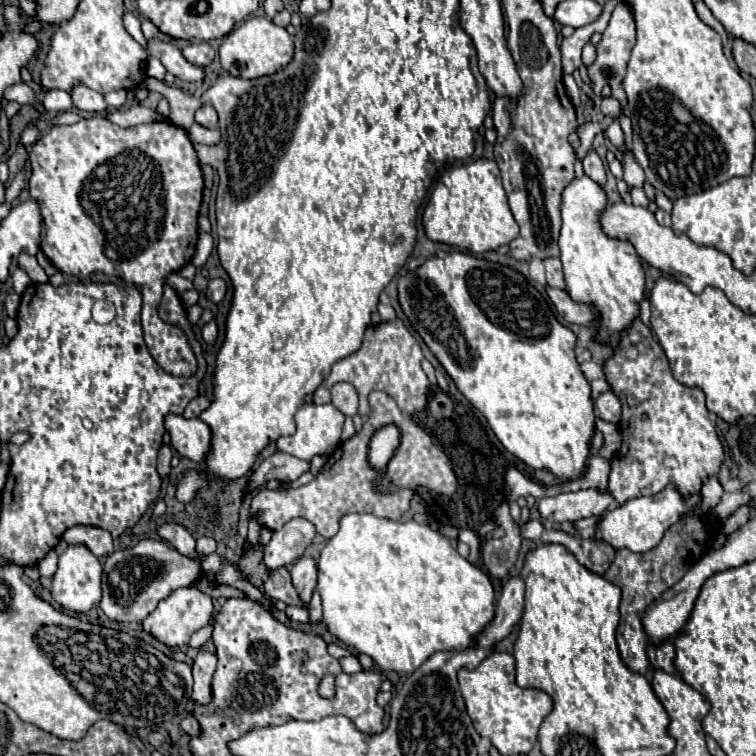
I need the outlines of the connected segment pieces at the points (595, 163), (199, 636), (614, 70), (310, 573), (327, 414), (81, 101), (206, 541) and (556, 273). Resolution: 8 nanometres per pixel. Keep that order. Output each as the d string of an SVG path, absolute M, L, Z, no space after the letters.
M590 149L582 161L584 161L584 173L604 187L606 171L604 171L604 165L602 165L602 159L598 157L598 153L594 149Z
M208 625L208 627L202 627L200 631L196 631L194 635L192 635L192 639L190 639L190 647L202 647L208 639L210 639L210 633L212 633L212 625Z
M618 3L616 9L612 11L608 27L602 33L602 41L596 45L596 59L588 67L588 77L594 83L592 87L594 87L596 95L600 95L604 85L610 85L612 87L612 97L616 97L622 105L626 105L626 97L624 97L624 89L622 89L622 79L624 79L628 57L630 57L630 51L632 51L634 43L636 43L636 27L634 27L632 11L630 11L630 7L626 3Z
M302 557L292 565L290 573L292 573L292 583L294 583L296 591L298 591L300 601L310 603L314 587L316 587L316 575L318 575L316 561L310 559L310 557Z
M332 403L328 405L302 405L296 413L296 433L278 439L278 451L290 453L298 459L310 461L314 455L330 455L340 443L344 413Z
M80 85L80 87L76 87L76 89L72 91L72 103L74 103L74 107L76 107L80 113L90 113L90 115L94 115L94 113L104 113L104 111L108 109L104 97L102 97L100 93L84 87L84 85Z
M200 537L196 541L196 553L208 555L208 553L214 553L214 551L216 551L216 541L212 537Z
M548 257L544 259L544 267L546 267L546 283L550 287L558 287L564 289L564 273L562 273L562 263L558 257Z

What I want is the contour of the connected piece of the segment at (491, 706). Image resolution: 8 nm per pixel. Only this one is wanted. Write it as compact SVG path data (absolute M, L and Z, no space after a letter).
M492 653L476 669L460 669L458 681L474 729L492 741L502 755L528 755L538 739L542 719L552 711L552 697L542 689L522 689L514 677L514 657L510 653Z

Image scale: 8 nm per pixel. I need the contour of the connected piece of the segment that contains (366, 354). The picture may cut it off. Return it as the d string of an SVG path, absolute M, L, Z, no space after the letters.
M394 319L394 321L370 325L366 329L360 351L348 355L346 359L340 359L332 367L332 373L328 375L326 381L352 383L360 395L360 409L366 409L368 393L380 389L380 391L388 393L404 413L418 413L418 411L426 409L428 389L430 389L430 381L420 367L422 359L424 359L424 355L422 355L420 345L416 343L416 339L408 333L408 329L404 327L404 323L400 319Z

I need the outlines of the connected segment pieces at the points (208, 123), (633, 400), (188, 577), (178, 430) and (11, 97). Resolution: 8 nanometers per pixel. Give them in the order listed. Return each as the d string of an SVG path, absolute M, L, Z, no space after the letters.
M202 105L198 111L196 111L196 123L204 125L204 127L218 127L218 115L216 111L212 109L212 105Z
M636 317L634 323L620 333L618 343L614 345L614 353L604 361L604 379L608 381L610 391L614 395L618 393L618 399L622 403L622 419L618 423L622 433L622 447L610 459L608 479L608 491L620 505L634 497L654 495L672 483L682 493L696 493L706 477L718 473L724 461L724 449L708 417L704 393L698 387L688 387L674 379L660 343L652 337L652 331L642 323L640 317Z
M144 539L136 547L116 551L106 557L102 573L102 601L100 609L114 621L132 623L148 617L156 605L172 591L190 587L202 577L200 561L178 553L176 547L162 539Z
M168 415L164 427L170 433L172 447L196 463L202 463L210 451L210 427L198 417L184 419L182 415Z
M16 83L16 85L10 85L4 95L2 95L6 101L16 101L20 105L26 105L26 103L32 103L34 101L34 91L24 85L24 83Z

